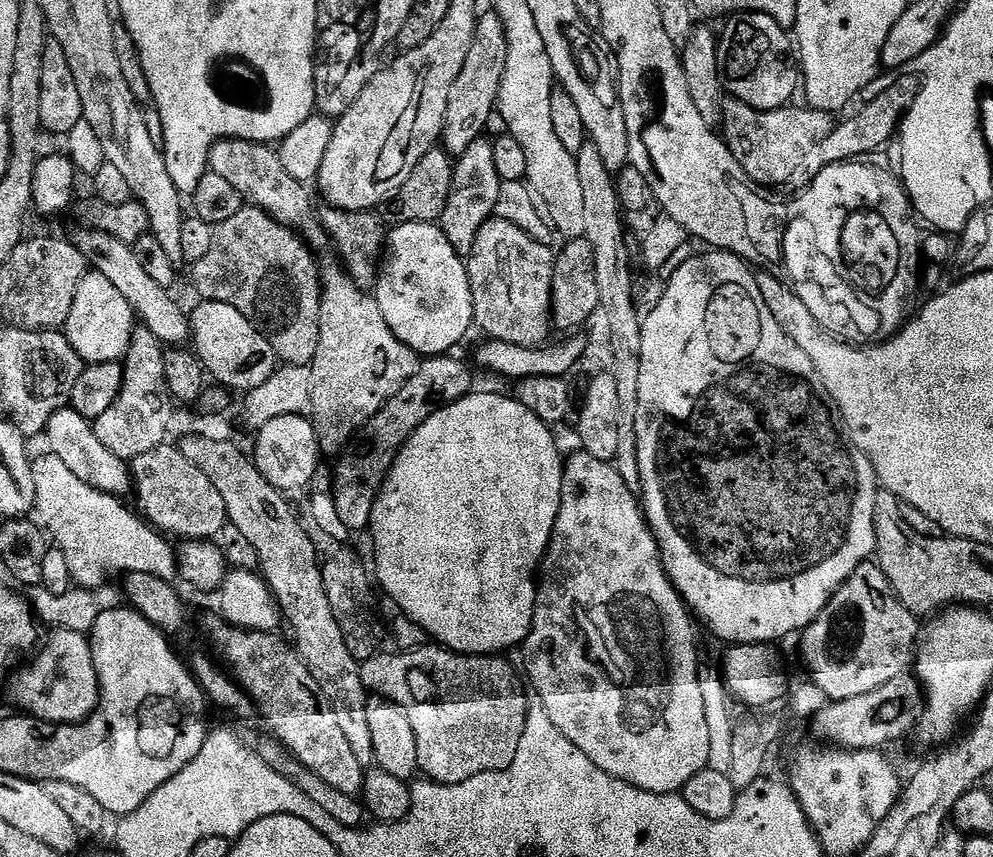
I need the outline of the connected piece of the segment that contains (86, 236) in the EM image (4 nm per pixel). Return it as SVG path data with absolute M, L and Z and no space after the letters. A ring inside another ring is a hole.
M79 230L71 233L70 239L74 247L86 258L89 269L101 272L115 288L122 293L122 298L130 302L133 313L143 327L154 334L165 346L184 346L190 340L190 320L182 309L176 305L173 293L167 288L158 286L150 274L138 262L138 254L133 245L118 242L118 238L110 238L110 234L102 234L91 230Z

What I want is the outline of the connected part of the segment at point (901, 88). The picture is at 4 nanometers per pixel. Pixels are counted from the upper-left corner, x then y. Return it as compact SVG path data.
M902 72L899 73L896 80L895 78L888 84L886 90L880 94L871 97L866 103L868 103L856 116L852 116L849 120L844 120L835 125L829 136L827 136L823 142L822 147L819 149L818 156L821 156L821 161L829 164L845 164L848 160L859 161L860 156L868 156L872 152L880 149L886 145L890 138L895 137L897 130L899 129L899 122L902 121L908 108L916 100L918 93L920 93L923 79L915 72Z

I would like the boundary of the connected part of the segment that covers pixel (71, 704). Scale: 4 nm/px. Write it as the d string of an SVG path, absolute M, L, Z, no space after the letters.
M57 628L51 633L48 640L48 648L44 648L32 664L28 664L12 680L12 696L21 713L31 714L38 720L45 720L51 724L83 724L100 701L100 683L92 657L92 645L85 634Z

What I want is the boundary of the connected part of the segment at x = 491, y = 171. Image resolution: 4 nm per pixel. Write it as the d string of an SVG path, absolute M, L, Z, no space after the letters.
M481 138L471 143L470 148L455 161L450 198L446 198L446 210L442 210L438 223L450 241L450 246L454 246L460 256L466 258L472 253L478 230L482 230L482 226L493 219L500 184L498 170L494 166L491 139Z

